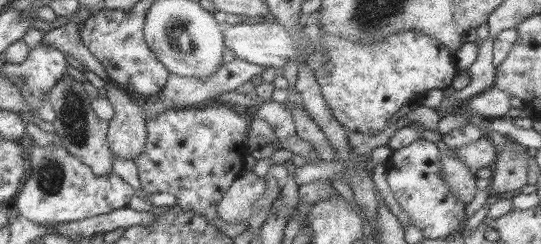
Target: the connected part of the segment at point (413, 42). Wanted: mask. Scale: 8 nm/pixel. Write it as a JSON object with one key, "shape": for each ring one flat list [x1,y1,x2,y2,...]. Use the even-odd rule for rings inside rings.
{"shape":[[399,30,375,42,349,42,328,32,328,36,320,41,320,45,325,51,324,57,327,57,327,62,314,72,321,95,330,114,343,128,358,134,372,136,379,133,390,120,390,116,396,114,402,104,406,104,410,94,416,96,422,90,443,90,450,87,452,78,458,74,454,66,455,60,450,58,443,45,427,34,415,30],[420,68,426,68,426,74,422,74]]}

